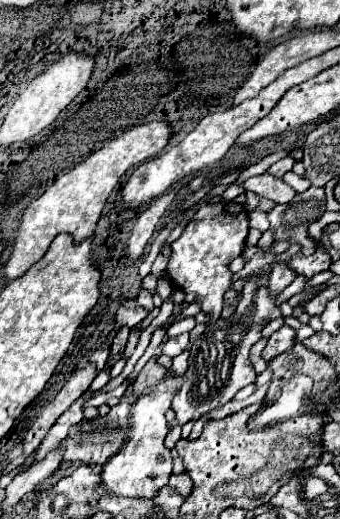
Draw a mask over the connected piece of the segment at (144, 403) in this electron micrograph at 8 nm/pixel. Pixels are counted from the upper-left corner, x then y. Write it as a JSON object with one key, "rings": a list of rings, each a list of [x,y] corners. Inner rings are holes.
{"rings":[[[168,376],[156,386],[150,388],[148,394],[142,394],[136,404],[132,406],[132,428],[128,442],[116,452],[110,462],[106,462],[102,470],[104,488],[114,492],[116,496],[142,496],[152,498],[162,486],[168,484],[168,476],[172,474],[172,454],[164,444],[168,434],[166,412],[172,406],[174,394],[178,394],[178,386],[186,380],[184,376]]]}

